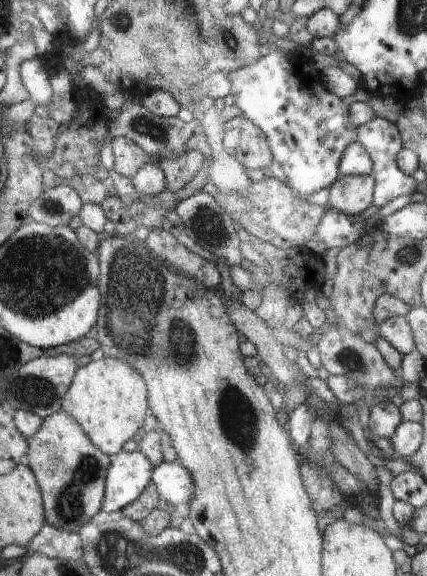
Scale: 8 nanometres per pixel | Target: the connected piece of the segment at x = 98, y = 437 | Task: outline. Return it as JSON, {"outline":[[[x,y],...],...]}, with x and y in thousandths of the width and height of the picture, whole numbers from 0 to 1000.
{"outline":[[[244,618],[183,639],[148,694],[145,712],[185,733],[208,762],[241,786],[276,790],[337,733],[347,712],[342,668],[333,649],[290,623]]]}

